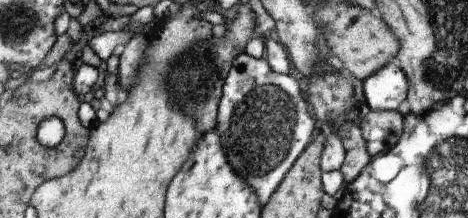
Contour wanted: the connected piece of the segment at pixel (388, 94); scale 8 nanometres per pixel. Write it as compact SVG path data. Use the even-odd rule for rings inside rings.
M395 62L384 66L362 82L366 104L364 109L398 111L408 96L408 78Z

